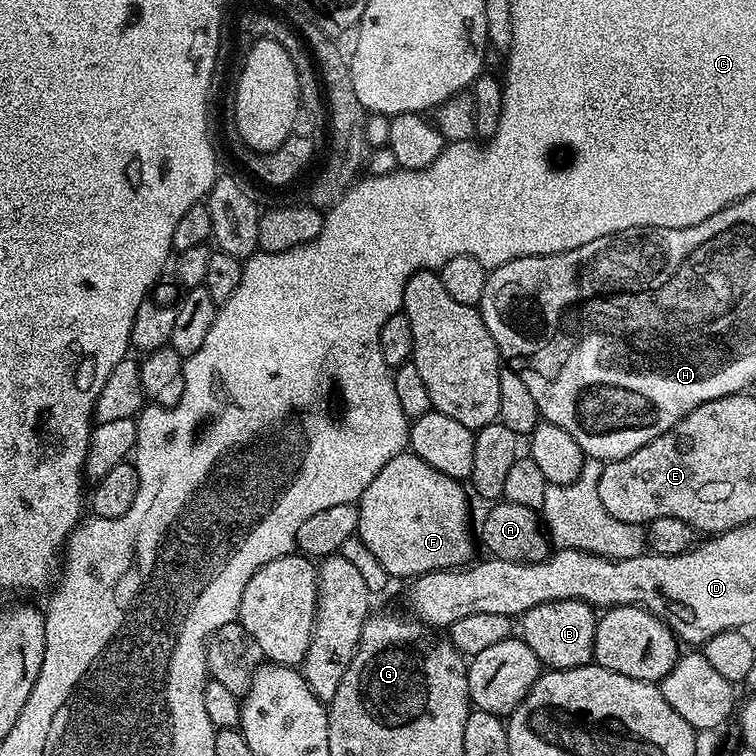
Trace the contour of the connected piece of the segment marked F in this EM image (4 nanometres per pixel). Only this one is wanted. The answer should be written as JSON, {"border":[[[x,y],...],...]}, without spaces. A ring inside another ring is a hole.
{"border":[[[408,450],[401,452],[390,462],[386,462],[382,470],[378,470],[374,482],[366,486],[358,501],[358,535],[373,552],[374,558],[382,562],[389,577],[415,578],[447,568],[455,570],[473,559],[474,528],[473,525],[472,528],[468,525],[468,496],[464,493],[464,487],[461,481],[434,470],[434,466],[426,466],[422,458],[413,456]]]}

